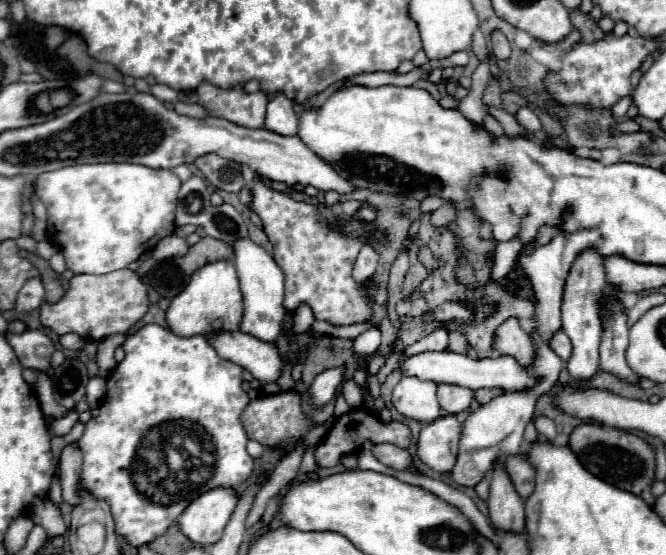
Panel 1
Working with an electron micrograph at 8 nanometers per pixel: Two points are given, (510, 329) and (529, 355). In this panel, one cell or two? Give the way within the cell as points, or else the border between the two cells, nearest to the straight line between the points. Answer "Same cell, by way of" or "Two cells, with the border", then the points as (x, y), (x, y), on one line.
Same cell, by way of (522, 341)

